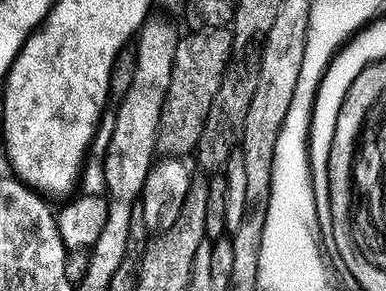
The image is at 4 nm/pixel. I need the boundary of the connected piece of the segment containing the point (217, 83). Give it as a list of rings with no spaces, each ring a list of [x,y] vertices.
[[[229,29],[204,32],[185,37],[176,54],[172,88],[158,137],[159,151],[170,158],[188,158],[197,153],[212,108],[233,63],[233,33]]]

